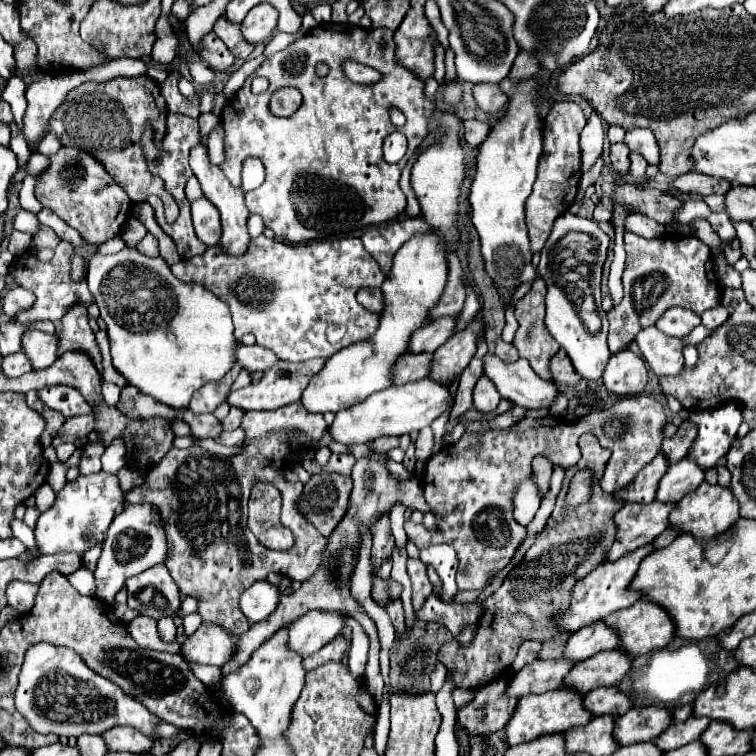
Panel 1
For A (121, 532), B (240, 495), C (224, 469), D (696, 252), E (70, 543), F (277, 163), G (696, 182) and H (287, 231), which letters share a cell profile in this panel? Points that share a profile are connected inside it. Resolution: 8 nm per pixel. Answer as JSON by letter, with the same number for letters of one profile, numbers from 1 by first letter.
{"A":1,"B":2,"C":2,"D":3,"E":4,"F":5,"G":6,"H":5}

